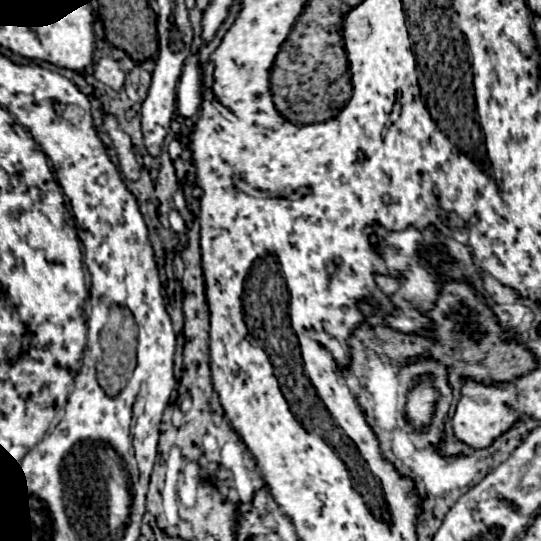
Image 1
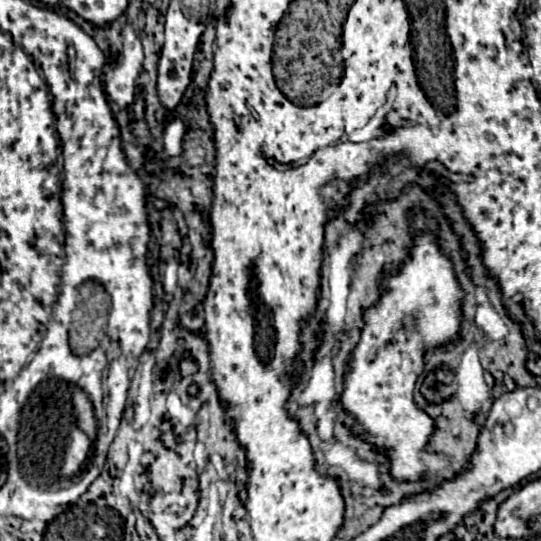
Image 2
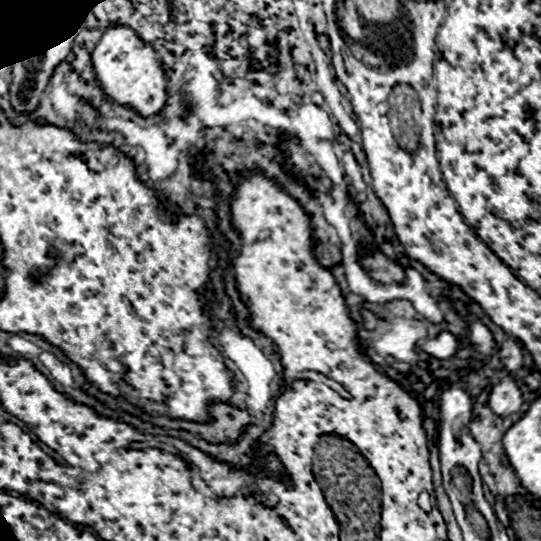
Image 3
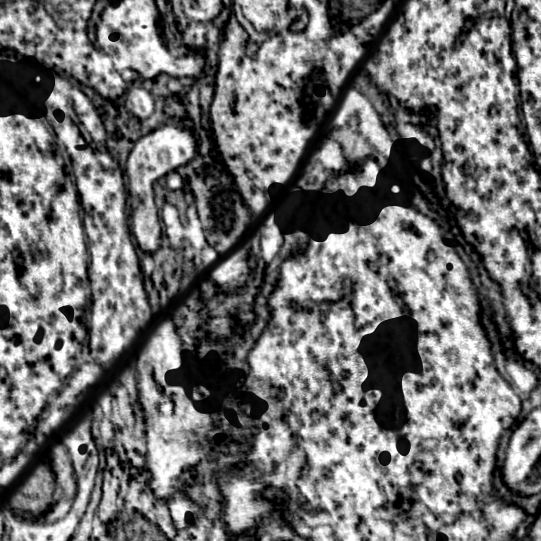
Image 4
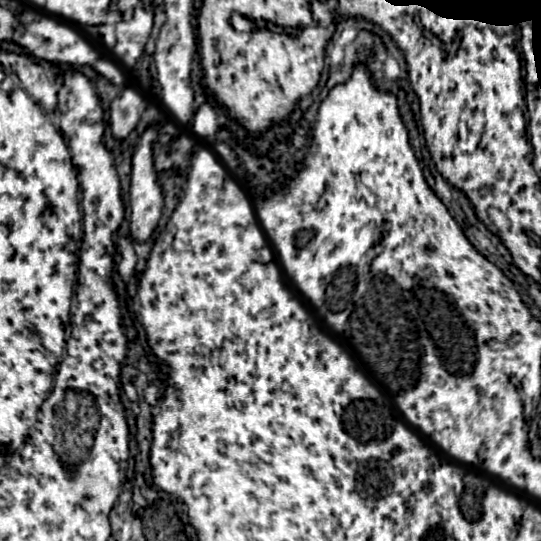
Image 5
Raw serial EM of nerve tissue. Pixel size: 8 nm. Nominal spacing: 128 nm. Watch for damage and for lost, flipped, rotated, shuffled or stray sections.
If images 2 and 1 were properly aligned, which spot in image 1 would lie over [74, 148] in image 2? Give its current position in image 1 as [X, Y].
[83, 189]

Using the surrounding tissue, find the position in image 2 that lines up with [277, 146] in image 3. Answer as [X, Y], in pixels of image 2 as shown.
[209, 385]

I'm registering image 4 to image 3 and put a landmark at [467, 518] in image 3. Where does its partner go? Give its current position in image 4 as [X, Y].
[207, 7]

